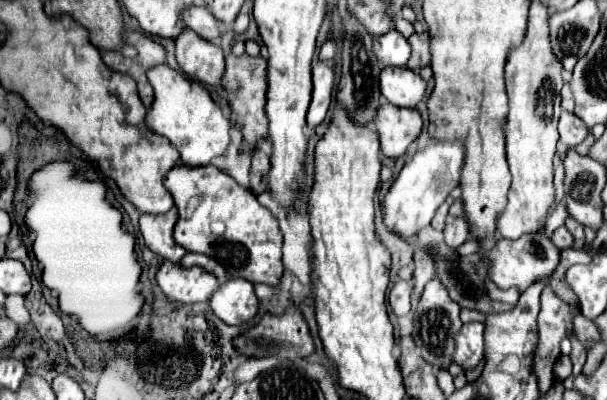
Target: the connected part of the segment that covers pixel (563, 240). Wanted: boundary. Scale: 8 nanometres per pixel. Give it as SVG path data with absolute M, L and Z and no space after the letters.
M560 226L560 228L556 228L554 230L554 234L552 234L552 242L560 248L560 250L564 250L564 248L568 248L568 246L572 246L572 234L568 232L568 228L566 226Z

